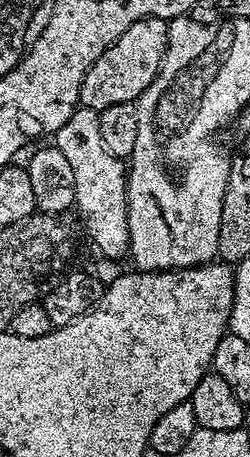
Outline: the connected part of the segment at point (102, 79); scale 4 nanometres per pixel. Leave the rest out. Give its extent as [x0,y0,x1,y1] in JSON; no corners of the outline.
[80,18,168,112]

